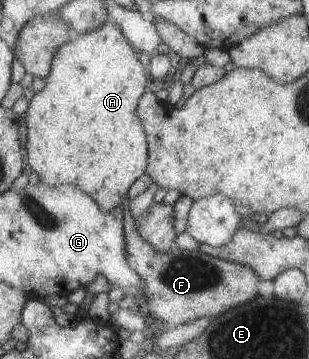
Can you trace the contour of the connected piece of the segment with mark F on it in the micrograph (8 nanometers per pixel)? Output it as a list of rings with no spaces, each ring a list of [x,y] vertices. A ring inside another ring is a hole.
[[[127,209],[124,212],[128,262],[137,273],[140,273],[146,283],[144,293],[148,298],[149,316],[161,319],[169,325],[169,328],[176,328],[199,319],[199,317],[211,316],[214,318],[226,311],[233,310],[234,307],[242,306],[258,296],[257,285],[259,285],[261,277],[252,267],[210,256],[203,253],[196,245],[185,250],[178,245],[173,245],[169,251],[161,254],[152,244],[147,243],[141,237],[136,217],[131,209]]]

